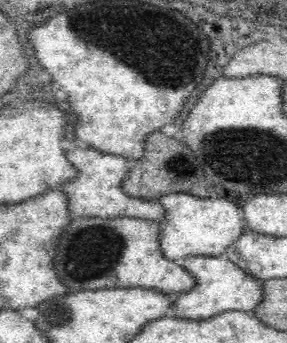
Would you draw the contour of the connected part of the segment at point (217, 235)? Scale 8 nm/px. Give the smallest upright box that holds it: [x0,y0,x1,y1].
[157,193,244,262]

